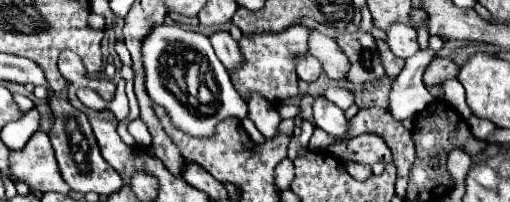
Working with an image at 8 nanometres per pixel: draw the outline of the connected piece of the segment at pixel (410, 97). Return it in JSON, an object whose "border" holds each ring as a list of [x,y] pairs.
{"border":[[[440,36],[430,37],[428,48],[410,57],[404,69],[400,71],[400,75],[394,79],[394,85],[390,91],[390,105],[388,105],[388,111],[392,113],[394,119],[414,117],[434,101],[434,97],[428,93],[428,89],[422,83],[422,75],[430,59],[443,45],[444,41]]]}

